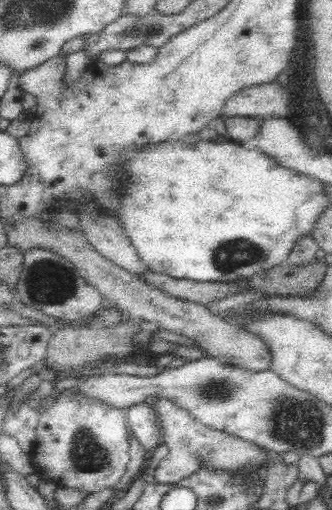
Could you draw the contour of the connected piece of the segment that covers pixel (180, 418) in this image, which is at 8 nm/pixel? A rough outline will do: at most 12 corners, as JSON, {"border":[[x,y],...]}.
{"border":[[156,399],[161,445],[157,482],[201,469],[224,472],[241,490],[263,492],[272,451],[206,427]]}

